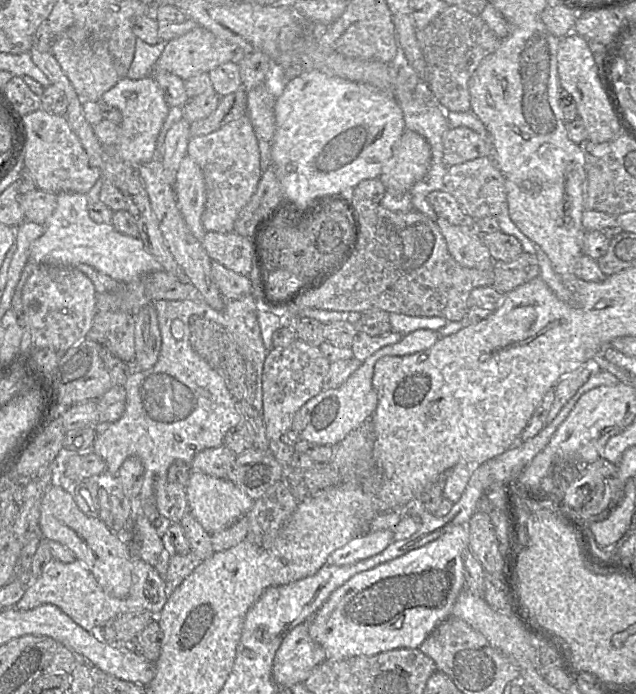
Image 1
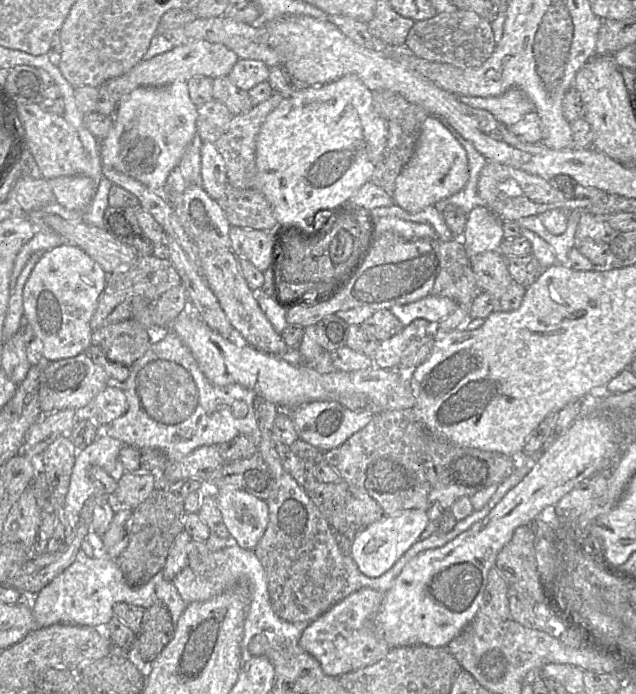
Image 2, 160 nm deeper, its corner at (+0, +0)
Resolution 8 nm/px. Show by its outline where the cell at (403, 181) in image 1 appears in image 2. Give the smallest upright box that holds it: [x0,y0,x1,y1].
[393,115,468,212]

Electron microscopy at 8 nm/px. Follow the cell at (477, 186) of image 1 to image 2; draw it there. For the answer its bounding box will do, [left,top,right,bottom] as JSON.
[477,161,609,222]

